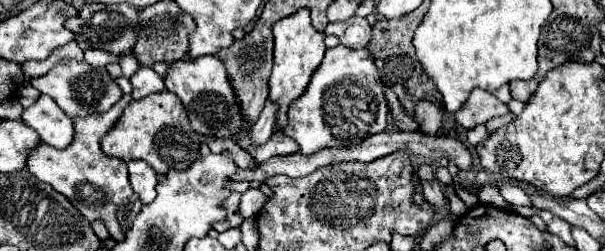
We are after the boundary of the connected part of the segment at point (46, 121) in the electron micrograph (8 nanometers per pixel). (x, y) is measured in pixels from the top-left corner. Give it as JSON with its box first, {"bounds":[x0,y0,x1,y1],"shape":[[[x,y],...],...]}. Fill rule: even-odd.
{"bounds":[23,96,73,148],"shape":[[[39,96],[33,106],[23,110],[23,122],[37,130],[41,142],[45,144],[67,148],[73,142],[73,122],[49,96]]]}

